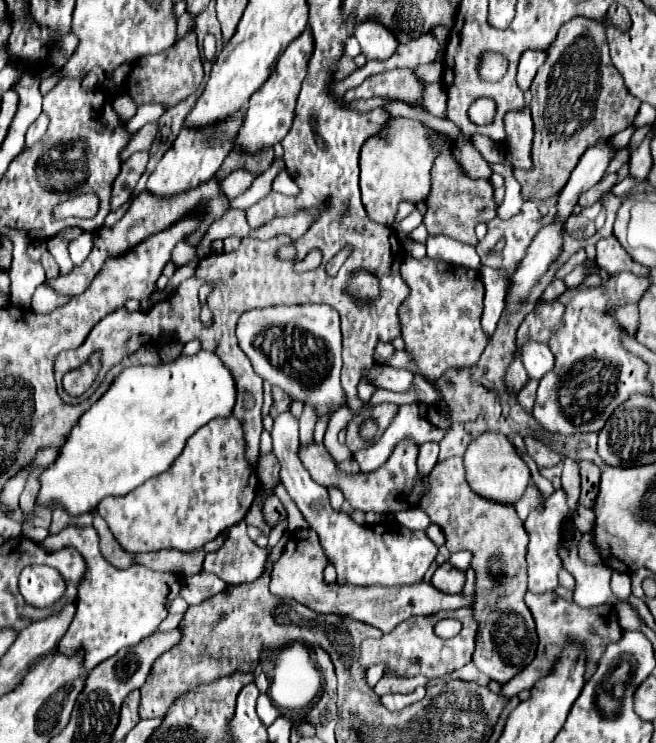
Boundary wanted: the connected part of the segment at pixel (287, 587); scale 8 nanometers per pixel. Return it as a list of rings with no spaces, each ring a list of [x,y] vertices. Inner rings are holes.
[[[310,528],[296,530],[288,544],[274,564],[270,590],[272,594],[280,598],[294,598],[296,602],[308,606],[310,610],[318,614],[340,614],[354,618],[358,622],[370,624],[384,634],[394,630],[402,620],[410,616],[432,616],[440,610],[460,610],[460,608],[472,608],[474,596],[462,596],[462,594],[444,594],[438,588],[434,588],[428,582],[418,582],[410,586],[354,586],[354,584],[328,584],[324,582],[324,568],[328,564],[328,558],[320,546],[318,534]]]

